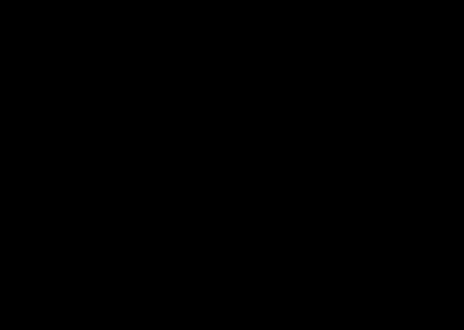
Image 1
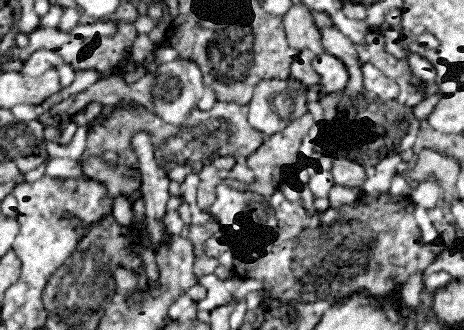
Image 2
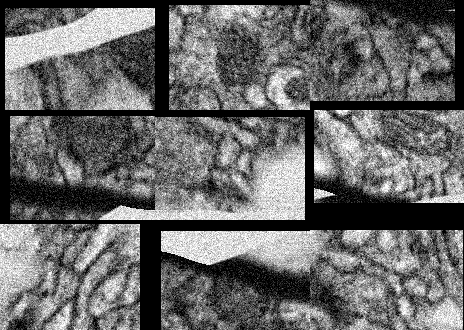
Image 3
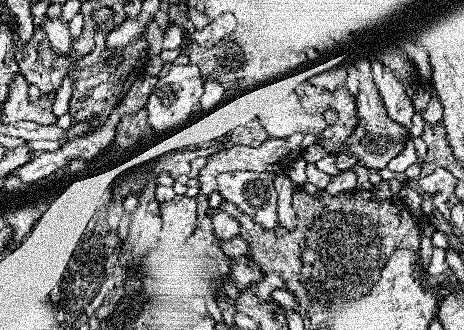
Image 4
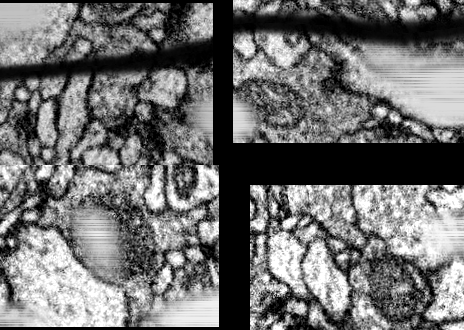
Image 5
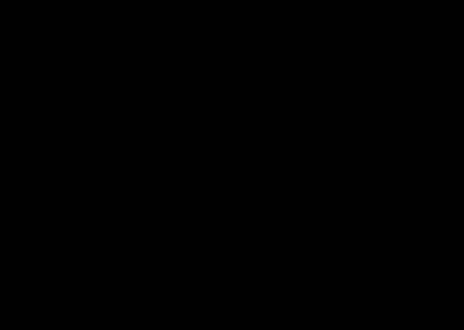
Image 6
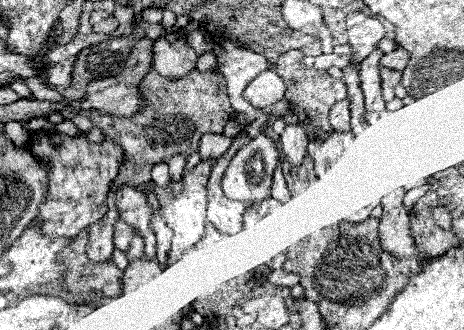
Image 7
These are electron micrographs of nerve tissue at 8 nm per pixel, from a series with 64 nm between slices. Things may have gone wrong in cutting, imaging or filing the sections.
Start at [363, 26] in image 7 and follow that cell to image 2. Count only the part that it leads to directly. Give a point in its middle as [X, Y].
[357, 12]

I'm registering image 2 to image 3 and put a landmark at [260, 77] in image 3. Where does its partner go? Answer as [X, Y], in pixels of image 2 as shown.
[210, 73]

